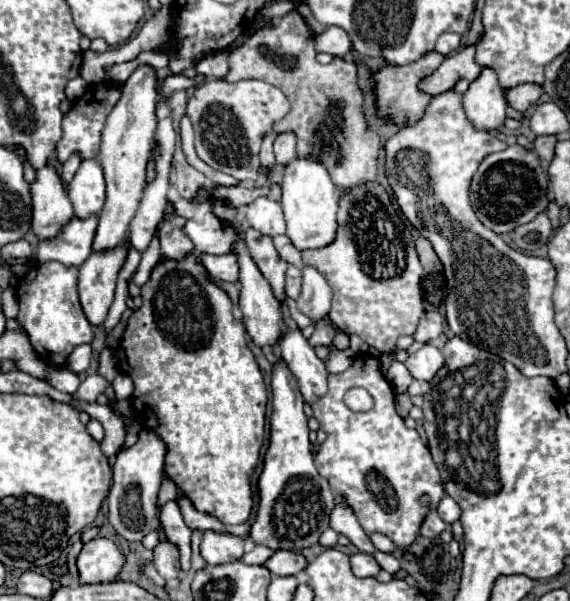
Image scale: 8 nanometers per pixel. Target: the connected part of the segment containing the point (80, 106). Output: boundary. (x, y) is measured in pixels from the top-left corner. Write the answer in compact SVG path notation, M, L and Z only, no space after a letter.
M103 86L103 102L97 102L93 96L89 102L77 100L71 112L63 118L63 136L57 142L57 158L63 164L73 152L79 152L81 158L95 158L99 154L101 130L111 108L121 96L119 86Z

